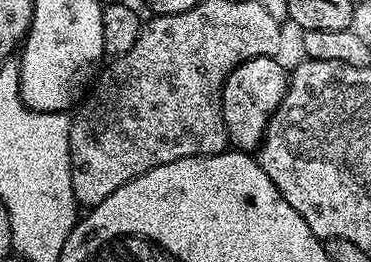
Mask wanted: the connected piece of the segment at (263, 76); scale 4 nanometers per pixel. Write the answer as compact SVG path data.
M278 57L251 58L241 63L228 76L223 85L223 119L230 145L239 152L258 151L267 126L281 100L287 95L288 67L279 63Z

